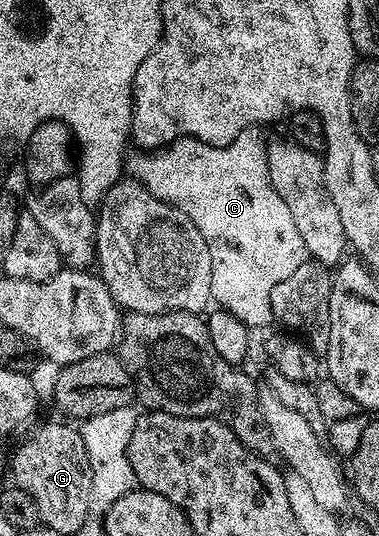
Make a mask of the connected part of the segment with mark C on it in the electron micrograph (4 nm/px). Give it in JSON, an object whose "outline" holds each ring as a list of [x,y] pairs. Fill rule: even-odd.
{"outline":[[[254,134],[242,138],[242,146],[234,146],[234,162],[226,162],[226,158],[218,154],[218,146],[209,146],[207,142],[192,138],[179,138],[178,141],[169,143],[163,149],[166,151],[155,158],[136,159],[132,171],[133,177],[151,193],[184,212],[184,216],[188,216],[188,220],[200,228],[200,236],[204,236],[208,252],[212,256],[211,299],[221,309],[232,312],[251,328],[271,324],[273,312],[269,301],[272,288],[281,281],[288,280],[308,258],[300,231],[269,179],[269,160],[262,162],[262,155],[267,151],[258,142],[259,139]]]}

